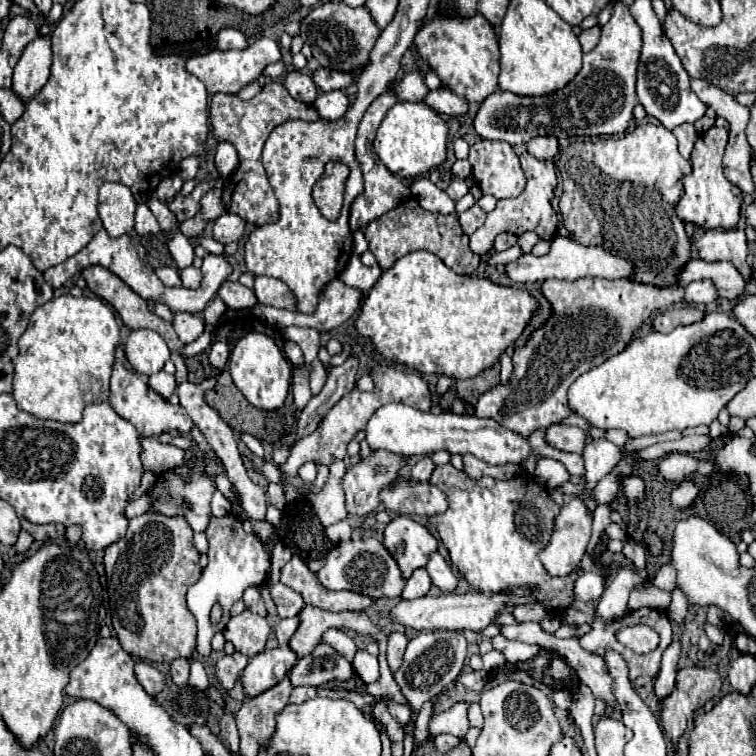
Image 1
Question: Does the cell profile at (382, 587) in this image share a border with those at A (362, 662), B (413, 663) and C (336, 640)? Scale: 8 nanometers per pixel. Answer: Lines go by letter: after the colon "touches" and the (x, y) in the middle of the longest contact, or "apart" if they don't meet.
A: apart
B: apart
C: apart

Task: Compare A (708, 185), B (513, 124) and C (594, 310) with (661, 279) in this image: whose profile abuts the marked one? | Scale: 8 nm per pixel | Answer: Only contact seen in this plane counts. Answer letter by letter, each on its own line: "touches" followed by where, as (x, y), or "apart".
A: touches (683, 192)
B: touches (623, 133)
C: touches (651, 284)

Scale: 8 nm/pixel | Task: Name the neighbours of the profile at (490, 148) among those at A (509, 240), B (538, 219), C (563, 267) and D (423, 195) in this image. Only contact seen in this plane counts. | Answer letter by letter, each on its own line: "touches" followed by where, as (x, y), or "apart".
A: apart
B: touches (524, 185)
C: apart
D: apart

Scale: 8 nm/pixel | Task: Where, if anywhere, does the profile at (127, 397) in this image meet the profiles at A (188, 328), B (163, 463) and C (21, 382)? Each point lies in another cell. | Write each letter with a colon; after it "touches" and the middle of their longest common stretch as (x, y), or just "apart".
A: apart
B: touches (149, 436)
C: touches (111, 371)

